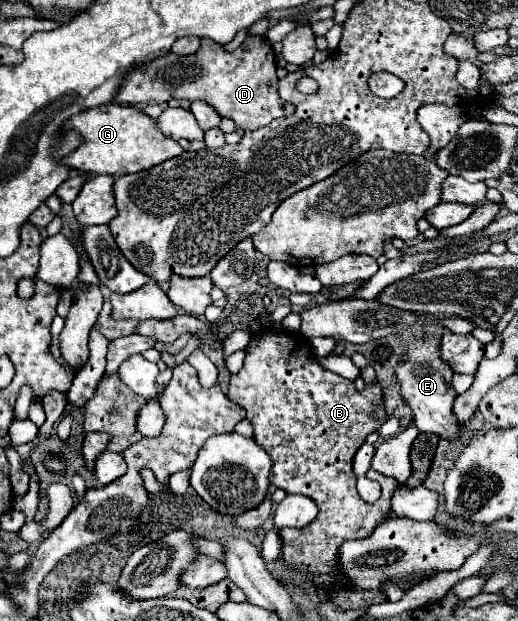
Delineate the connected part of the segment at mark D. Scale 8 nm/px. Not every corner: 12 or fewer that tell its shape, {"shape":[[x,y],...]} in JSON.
{"shape":[[265,36],[139,64],[113,104],[203,100],[245,132],[295,108]]}

